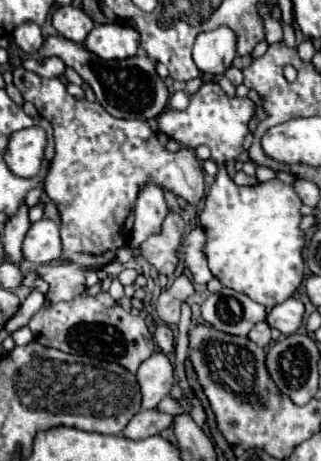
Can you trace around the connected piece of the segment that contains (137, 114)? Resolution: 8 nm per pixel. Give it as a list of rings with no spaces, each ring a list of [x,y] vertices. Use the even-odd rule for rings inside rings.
[[[48,36],[40,48],[40,56],[42,58],[58,56],[60,60],[64,60],[66,66],[74,68],[84,78],[84,82],[88,82],[92,86],[100,106],[114,118],[150,120],[150,118],[156,118],[158,114],[162,114],[162,110],[168,104],[170,94],[168,94],[166,82],[156,74],[154,62],[144,52],[140,52],[132,58],[126,58],[126,60],[108,62],[108,60],[98,58],[84,46],[70,42],[64,36]]]

